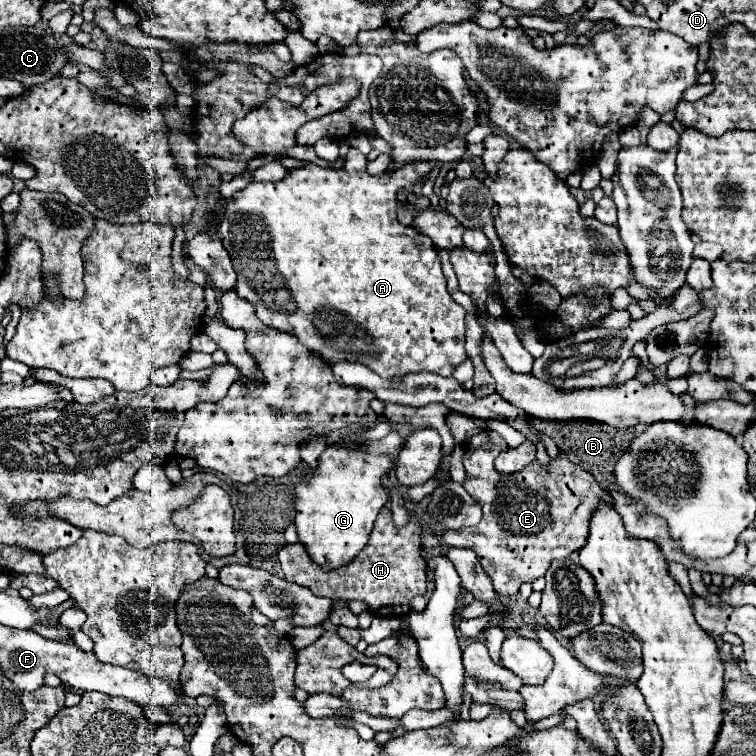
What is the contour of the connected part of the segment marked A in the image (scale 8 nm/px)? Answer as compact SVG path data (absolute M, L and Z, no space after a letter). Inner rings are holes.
M350 149L342 169L324 169L324 167L318 167L316 163L308 163L306 167L290 169L288 175L278 183L250 183L246 189L238 191L234 195L234 199L228 203L226 215L218 227L218 237L224 243L226 251L230 253L234 271L238 275L236 293L254 305L256 315L260 317L262 323L266 323L268 327L276 327L278 331L288 331L290 335L296 335L300 339L300 343L304 343L304 347L318 353L328 363L336 363L336 361L362 363L384 379L402 379L408 373L420 373L420 371L450 377L454 373L454 369L462 361L468 359L466 349L464 349L464 341L466 341L464 339L464 309L458 303L454 303L454 299L446 291L446 277L442 273L438 249L434 247L432 239L428 239L426 235L420 235L420 231L416 231L414 227L400 225L396 219L398 189L414 193L413 187L416 183L428 181L428 175L430 175L434 163L424 163L424 161L408 163L408 165L402 165L400 169L396 169L392 175L376 175L376 177L366 173L366 163L368 163L368 159L358 149ZM266 247L272 249L270 255L268 255L268 251L258 251L258 249L266 249Z

